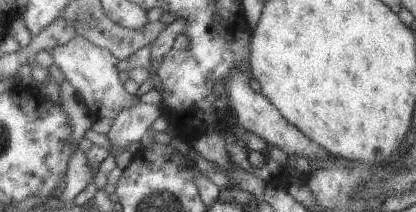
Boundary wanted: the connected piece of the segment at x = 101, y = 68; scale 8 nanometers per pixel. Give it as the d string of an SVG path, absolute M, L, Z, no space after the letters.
M76 35L67 44L55 47L53 50L55 63L62 69L62 72L72 82L73 86L79 90L91 109L96 120L100 118L116 119L123 110L133 108L141 104L141 98L135 96L127 90L121 70L119 70L120 58L115 56L112 50L97 46L86 36Z

